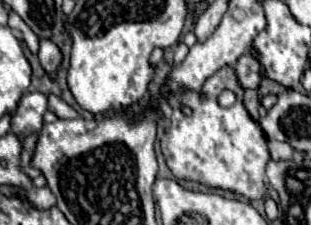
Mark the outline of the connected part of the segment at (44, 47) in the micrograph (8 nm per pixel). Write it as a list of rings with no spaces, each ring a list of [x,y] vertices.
[[[39,39],[39,63],[43,65],[43,69],[51,75],[55,75],[57,65],[61,63],[61,53],[57,49],[57,45],[51,39]]]

